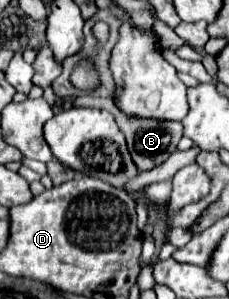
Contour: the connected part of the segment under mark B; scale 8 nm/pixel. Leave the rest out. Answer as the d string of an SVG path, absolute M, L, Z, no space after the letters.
M82 95L74 101L76 107L96 107L96 109L106 109L116 117L116 123L120 127L120 131L126 135L128 141L128 151L134 159L134 163L138 165L140 171L148 171L154 169L156 165L162 165L178 147L178 141L184 135L184 127L180 121L160 121L160 119L140 119L140 117L132 117L132 115L124 115L112 99L100 99L100 97L92 97L92 95Z

